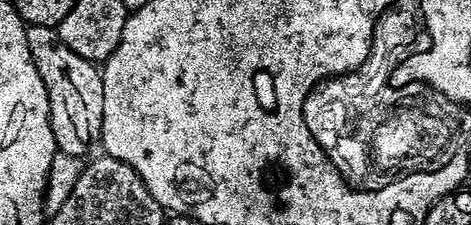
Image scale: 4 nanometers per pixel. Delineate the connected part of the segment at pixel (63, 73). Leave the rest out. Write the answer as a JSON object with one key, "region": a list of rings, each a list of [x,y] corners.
{"region":[[[63,42],[56,45],[56,74],[47,78],[44,87],[50,104],[50,124],[57,150],[70,152],[70,156],[84,158],[87,150],[100,138],[104,130],[106,110],[106,82],[100,79],[101,67],[66,48]]]}

